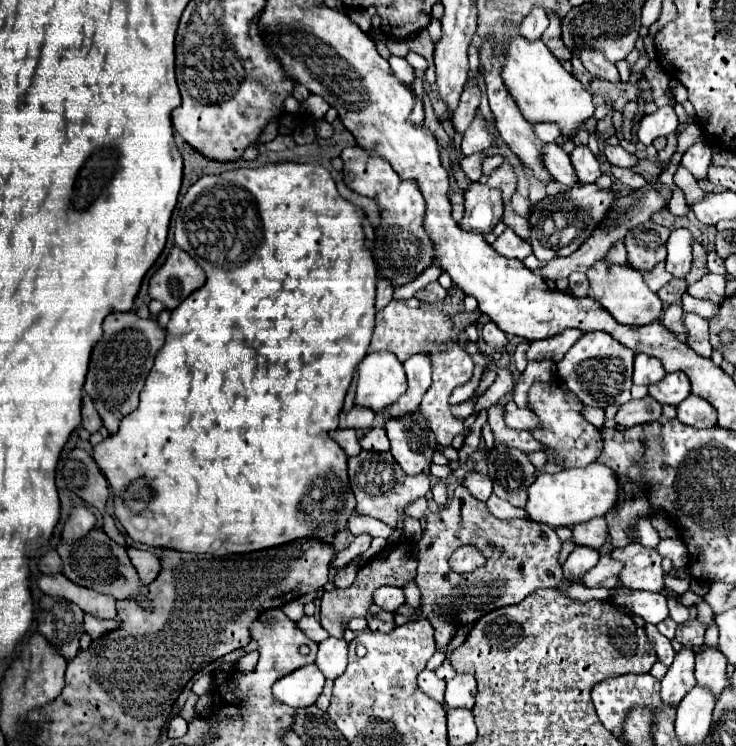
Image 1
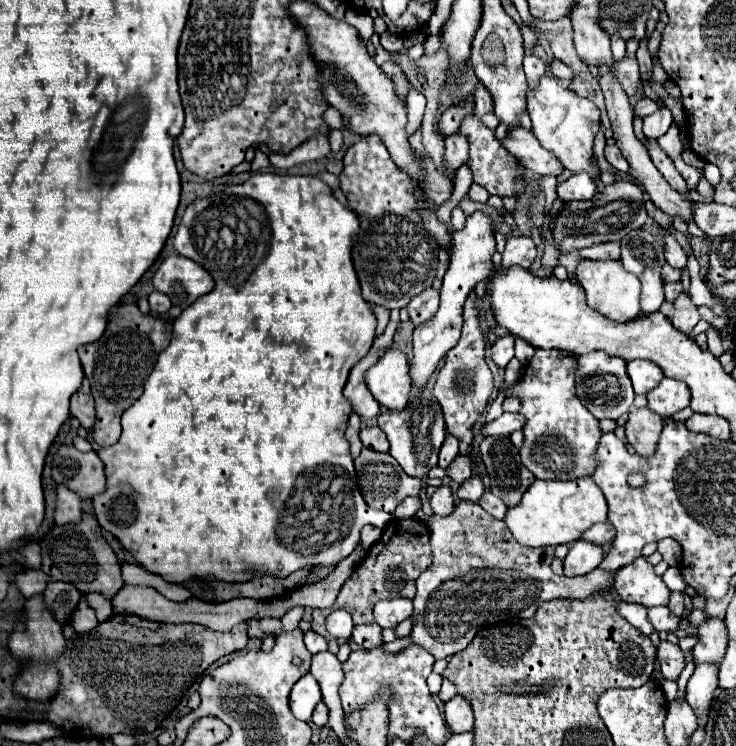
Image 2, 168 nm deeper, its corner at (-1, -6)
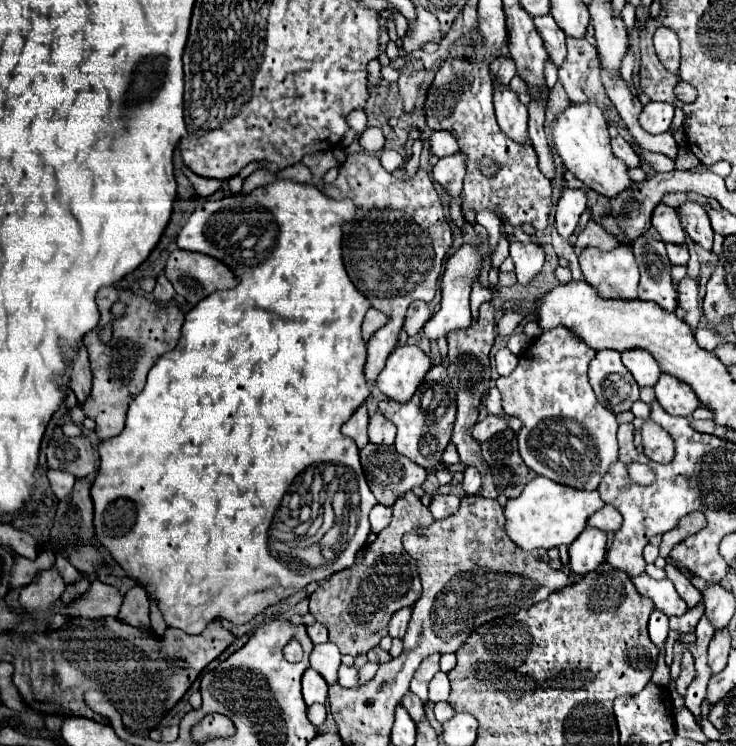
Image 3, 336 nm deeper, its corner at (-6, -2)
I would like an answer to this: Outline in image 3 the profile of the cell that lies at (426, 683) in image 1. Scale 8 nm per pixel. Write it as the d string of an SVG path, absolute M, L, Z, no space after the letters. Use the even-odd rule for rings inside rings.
M436 672L436 676L430 682L430 702L440 702L440 700L448 700L450 696L450 684L448 684L448 676L444 672Z

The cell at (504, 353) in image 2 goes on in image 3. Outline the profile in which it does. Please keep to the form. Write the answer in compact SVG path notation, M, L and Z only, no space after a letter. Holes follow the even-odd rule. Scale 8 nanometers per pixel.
M508 348L498 350L494 360L496 360L496 370L498 370L498 374L500 374L500 376L510 374L510 372L516 368L516 364L518 364L518 358L516 358Z

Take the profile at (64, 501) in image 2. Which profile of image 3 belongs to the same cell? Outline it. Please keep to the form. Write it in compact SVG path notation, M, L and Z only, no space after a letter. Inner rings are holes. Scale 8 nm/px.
M48 470L48 480L50 480L52 492L56 494L58 500L70 498L72 488L74 488L74 482L76 482L74 476L70 476L68 472L54 472L54 470Z

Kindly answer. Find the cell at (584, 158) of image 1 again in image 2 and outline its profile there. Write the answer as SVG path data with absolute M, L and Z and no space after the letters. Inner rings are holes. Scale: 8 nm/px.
M585 172L573 174L565 182L557 186L557 196L561 202L573 202L573 200L589 200L595 196L595 182L589 180Z

